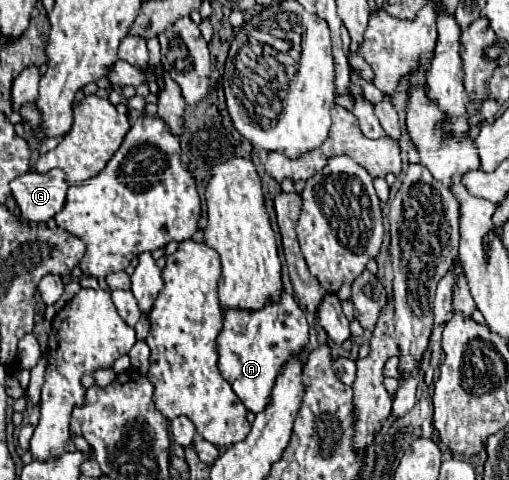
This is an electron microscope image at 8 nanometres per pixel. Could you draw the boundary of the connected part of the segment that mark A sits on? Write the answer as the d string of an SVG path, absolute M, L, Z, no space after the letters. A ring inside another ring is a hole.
M282 293L278 303L266 305L262 311L226 311L222 331L218 335L218 367L222 377L232 385L244 407L260 413L270 399L272 385L280 367L294 353L300 353L308 341L308 323L304 311L292 295Z

